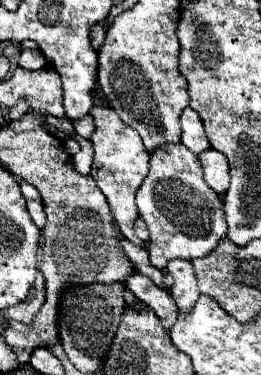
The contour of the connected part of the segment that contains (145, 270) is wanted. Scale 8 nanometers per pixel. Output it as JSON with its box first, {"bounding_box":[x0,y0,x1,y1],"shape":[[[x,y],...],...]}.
{"bounding_box":[120,237,168,291],"shape":[[[124,237],[120,239],[120,245],[122,245],[122,249],[126,251],[126,255],[130,257],[130,261],[136,265],[136,271],[138,271],[140,275],[150,277],[158,287],[162,287],[162,289],[168,291],[168,287],[164,287],[164,283],[162,283],[162,271],[150,265],[150,257],[148,257],[148,251],[146,251],[144,247],[138,247],[138,245],[130,243],[130,241],[124,239]]]}

